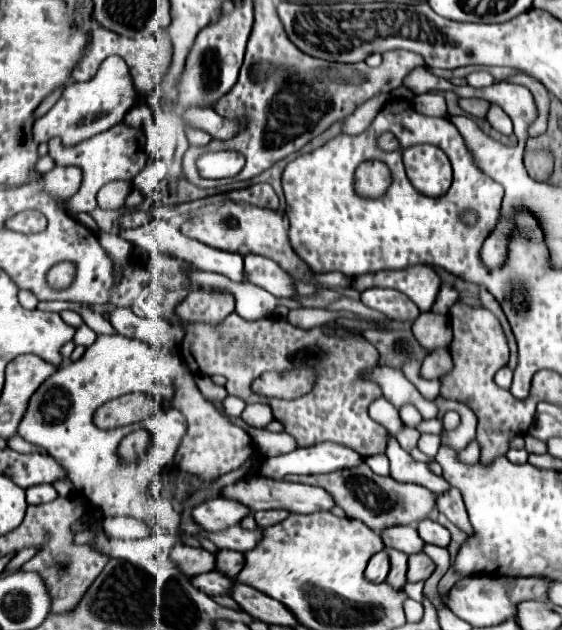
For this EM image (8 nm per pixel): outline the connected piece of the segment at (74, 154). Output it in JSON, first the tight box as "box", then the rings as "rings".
{"box":[48,123,150,213],"rings":[[[118,123],[118,127],[110,127],[110,131],[102,131],[74,147],[66,147],[62,145],[62,139],[54,137],[50,139],[48,147],[50,147],[50,155],[56,161],[56,165],[78,165],[84,171],[84,181],[80,191],[68,201],[68,207],[74,213],[86,211],[92,213],[96,209],[96,193],[112,181],[132,181],[150,161],[150,155],[146,155],[146,151],[142,149],[140,143],[126,143],[126,133],[128,125],[126,123]]]}

